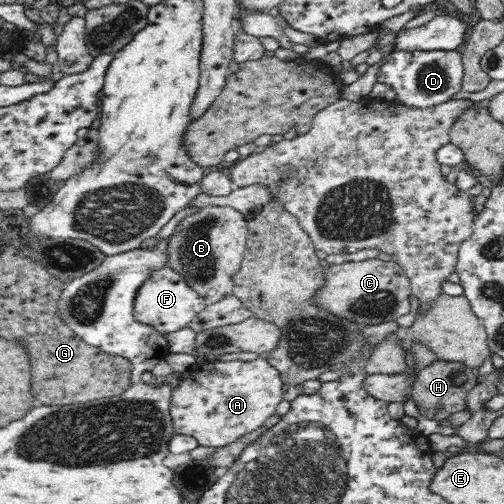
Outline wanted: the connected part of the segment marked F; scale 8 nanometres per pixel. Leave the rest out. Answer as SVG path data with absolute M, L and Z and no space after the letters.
M170 267L156 272L138 290L138 296L134 302L134 316L139 324L154 327L156 331L166 335L188 327L194 317L207 305L205 298L196 294L195 290L186 284L184 278Z

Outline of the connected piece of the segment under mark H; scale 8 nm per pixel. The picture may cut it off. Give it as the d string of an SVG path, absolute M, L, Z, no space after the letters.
M438 360L424 370L420 370L413 386L413 400L419 411L432 420L442 420L464 409L468 393L477 385L477 370L463 362Z

